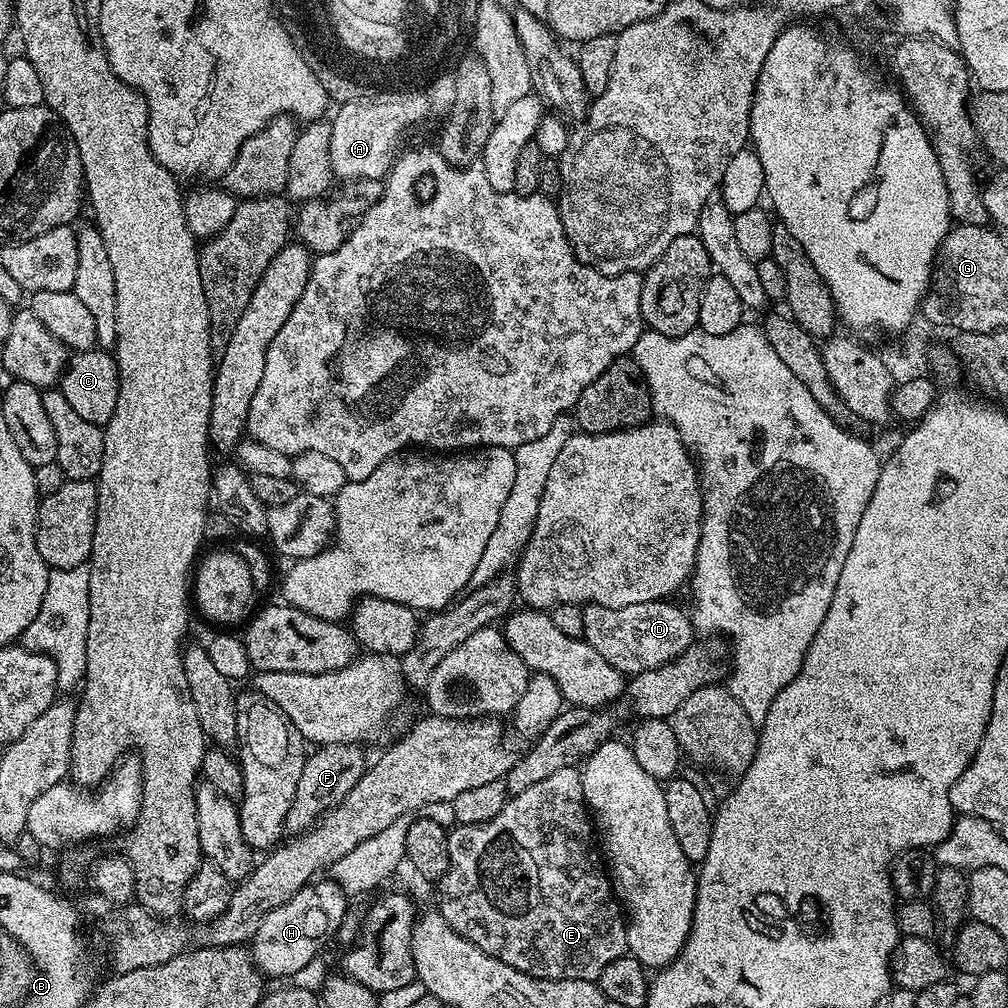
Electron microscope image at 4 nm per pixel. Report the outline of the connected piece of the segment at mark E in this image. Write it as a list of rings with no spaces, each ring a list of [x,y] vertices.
[[[575,767],[557,770],[522,794],[511,797],[504,809],[494,818],[481,824],[461,824],[453,827],[448,834],[448,849],[450,850],[450,866],[448,872],[440,881],[440,917],[454,929],[458,935],[464,936],[474,946],[481,948],[486,954],[506,962],[506,966],[514,966],[526,974],[538,977],[539,980],[590,980],[595,981],[601,970],[610,966],[614,958],[628,952],[628,925],[622,905],[615,892],[605,865],[602,863],[601,853],[598,851],[597,841],[594,839],[594,824],[590,819],[590,809],[584,803],[584,791],[580,781],[580,772]]]

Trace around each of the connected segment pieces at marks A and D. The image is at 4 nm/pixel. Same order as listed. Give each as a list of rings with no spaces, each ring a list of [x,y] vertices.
[[[425,93],[414,95],[406,100],[397,94],[374,94],[373,97],[355,98],[353,101],[341,103],[335,109],[336,117],[331,117],[330,162],[333,177],[353,180],[378,180],[387,177],[391,167],[396,143],[407,128],[420,124],[428,116],[428,96]]]
[[[671,599],[651,600],[650,602],[638,602],[630,606],[598,606],[591,602],[583,605],[582,626],[584,627],[584,639],[610,666],[614,666],[625,674],[635,674],[640,672],[640,664],[653,664],[655,668],[663,664],[676,660],[682,655],[687,647],[694,641],[694,629],[692,626],[691,615],[687,611],[683,612],[676,604],[671,604]]]

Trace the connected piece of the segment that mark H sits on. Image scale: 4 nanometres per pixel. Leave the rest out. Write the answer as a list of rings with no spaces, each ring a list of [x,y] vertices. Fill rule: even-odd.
[[[331,878],[319,880],[307,884],[302,890],[298,890],[298,894],[294,894],[294,898],[270,910],[270,914],[262,918],[262,926],[258,926],[258,930],[253,934],[250,941],[252,960],[265,977],[299,977],[310,960],[324,952],[322,950],[328,936],[335,937],[344,925],[344,918],[350,912],[349,893]]]

